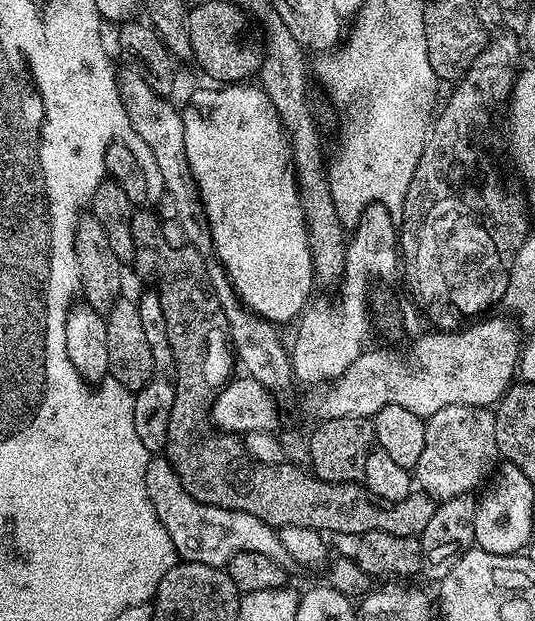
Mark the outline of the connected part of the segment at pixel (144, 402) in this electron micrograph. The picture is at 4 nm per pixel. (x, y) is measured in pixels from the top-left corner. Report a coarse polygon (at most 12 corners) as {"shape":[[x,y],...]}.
{"shape":[[157,290],[137,296],[154,375],[134,395],[136,437],[165,448],[174,358]]}

